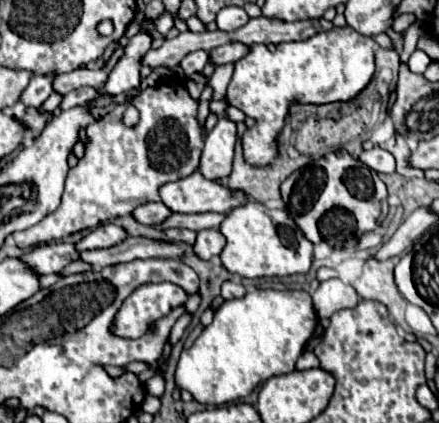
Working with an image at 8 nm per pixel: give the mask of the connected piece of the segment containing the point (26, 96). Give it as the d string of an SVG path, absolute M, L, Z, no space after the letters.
M43 75L43 77L33 77L31 83L27 85L27 89L21 95L21 101L27 107L39 107L41 103L45 103L45 99L53 93L51 89L51 81L55 79L55 75Z

